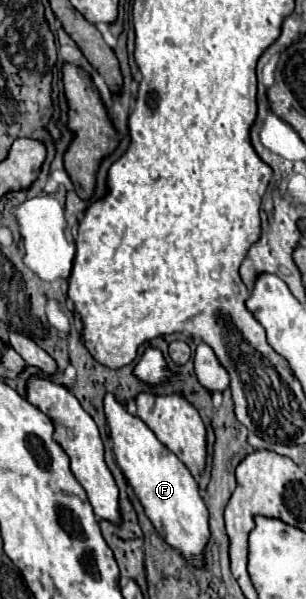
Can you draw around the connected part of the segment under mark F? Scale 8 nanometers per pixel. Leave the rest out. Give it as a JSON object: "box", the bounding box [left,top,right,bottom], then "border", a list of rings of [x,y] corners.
{"box":[105,394,209,566],"border":[[[113,394],[105,396],[105,418],[113,440],[115,460],[143,504],[147,518],[169,546],[177,548],[189,562],[193,562],[193,566],[203,566],[203,548],[209,540],[207,508],[189,468],[159,442],[145,422],[129,414],[125,404],[121,404]]]}

